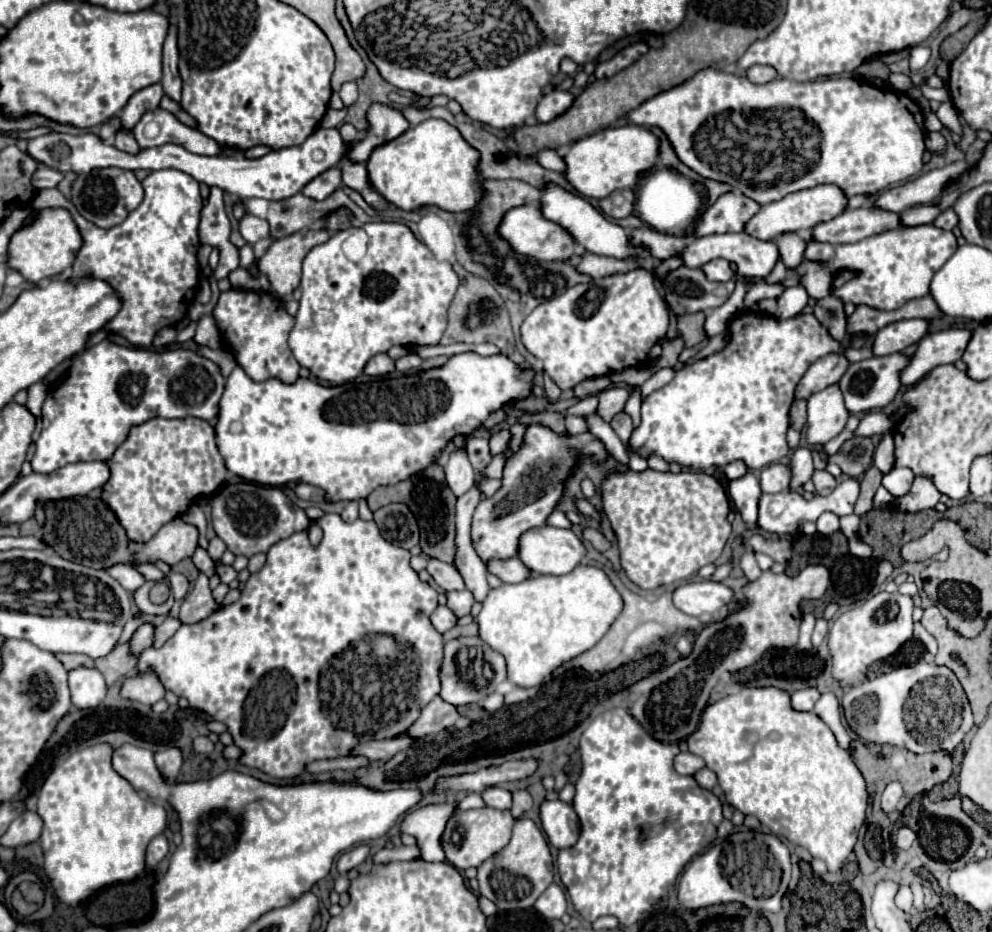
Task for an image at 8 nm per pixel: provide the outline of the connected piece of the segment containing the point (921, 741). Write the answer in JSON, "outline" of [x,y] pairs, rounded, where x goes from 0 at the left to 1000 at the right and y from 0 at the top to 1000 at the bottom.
{"outline":[[[925,710],[861,736],[849,749],[855,779],[875,798],[899,798],[917,807],[960,807],[982,779],[970,734],[960,719]]]}

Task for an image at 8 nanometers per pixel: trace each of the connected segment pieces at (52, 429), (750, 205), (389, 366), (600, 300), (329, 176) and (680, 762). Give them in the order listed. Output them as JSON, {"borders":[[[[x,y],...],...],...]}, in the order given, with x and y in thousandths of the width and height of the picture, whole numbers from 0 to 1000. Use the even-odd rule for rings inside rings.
{"borders":[[[[105,363],[103,367],[83,376],[71,388],[67,408],[48,421],[42,436],[42,464],[36,474],[36,485],[32,491],[32,504],[40,509],[50,509],[73,496],[109,494],[117,481],[129,470],[131,459],[141,457],[153,448],[202,448],[214,451],[220,446],[220,431],[226,421],[226,403],[222,395],[202,382],[200,378],[175,373],[175,376],[147,376],[147,373],[127,373]]],[[[734,206],[716,221],[706,238],[700,245],[700,253],[714,253],[714,251],[730,251],[730,249],[748,249],[750,236],[760,232],[766,221],[760,215],[754,215],[750,208]]],[[[383,380],[383,382],[377,382],[371,388],[371,395],[367,397],[367,401],[371,401],[371,403],[387,403],[387,401],[393,401],[397,397],[399,397],[397,386],[393,386],[391,380]]],[[[633,292],[633,296],[611,296],[591,305],[581,305],[558,322],[544,326],[526,345],[524,363],[530,376],[548,388],[548,397],[556,410],[563,412],[565,418],[575,418],[593,406],[653,391],[655,373],[671,361],[673,350],[675,337],[665,311],[661,309],[661,292]]],[[[339,178],[339,180],[333,180],[331,185],[325,185],[319,193],[315,193],[315,197],[310,197],[310,202],[306,202],[304,208],[317,215],[327,215],[337,204],[341,204],[343,197],[345,197],[345,178]]],[[[685,807],[679,815],[679,826],[690,833],[700,833],[708,824],[710,824],[710,815],[706,811],[696,809],[696,807]]]]}

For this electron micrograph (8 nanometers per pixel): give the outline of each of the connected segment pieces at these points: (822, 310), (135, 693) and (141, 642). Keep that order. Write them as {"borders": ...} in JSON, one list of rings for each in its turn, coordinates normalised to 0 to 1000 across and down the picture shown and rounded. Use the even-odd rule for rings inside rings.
{"borders":[[[[833,318],[833,320],[825,322],[821,328],[821,339],[845,369],[851,367],[851,363],[853,363],[853,339],[851,339],[849,322],[843,322],[841,318]]],[[[135,725],[123,734],[121,745],[135,753],[153,758],[165,749],[167,738],[161,734],[161,730],[157,730],[157,725]]],[[[145,667],[131,685],[131,702],[139,706],[147,695],[151,695],[155,691],[155,678],[157,678],[157,672],[151,667]]]]}

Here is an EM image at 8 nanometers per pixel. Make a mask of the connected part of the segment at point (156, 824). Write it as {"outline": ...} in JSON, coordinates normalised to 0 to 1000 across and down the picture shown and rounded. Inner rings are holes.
{"outline":[[[97,798],[93,803],[75,807],[69,815],[52,826],[38,854],[38,871],[44,880],[40,895],[40,908],[44,912],[44,933],[50,942],[52,953],[56,955],[56,961],[69,972],[79,972],[97,955],[115,946],[129,946],[139,942],[147,931],[145,921],[149,903],[163,895],[167,888],[167,869],[159,863],[153,863],[123,833],[119,833],[109,811],[113,811],[113,803],[109,798]]]}

